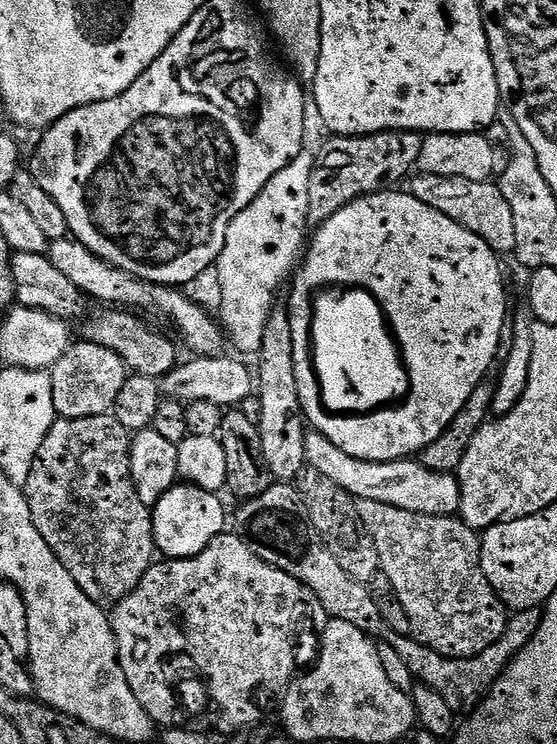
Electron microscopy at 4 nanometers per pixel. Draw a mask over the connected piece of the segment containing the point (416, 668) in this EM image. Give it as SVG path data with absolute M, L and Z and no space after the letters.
M527 608L515 613L509 619L502 638L498 638L498 642L494 642L494 646L482 650L482 654L466 658L450 658L437 652L422 651L419 640L411 635L403 636L393 631L387 633L386 642L394 646L394 650L402 658L402 662L406 662L413 678L420 676L420 664L425 668L422 683L438 690L438 694L442 694L442 698L446 698L450 710L454 710L458 714L471 714L480 707L480 703L484 701L488 691L500 681L500 675L508 669L512 659L532 641L534 634L538 634L541 615L540 608Z

